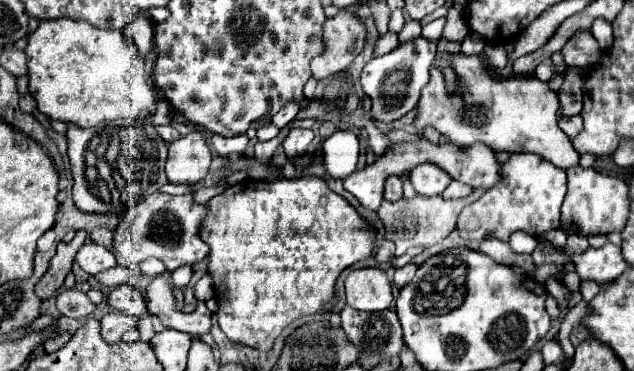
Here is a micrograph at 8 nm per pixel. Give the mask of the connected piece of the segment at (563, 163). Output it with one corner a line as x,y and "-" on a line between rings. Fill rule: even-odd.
453,55
451,67
457,73
455,95
445,91
445,79
437,65
431,67
431,79
423,87
421,101
417,105
419,117
415,127
419,133
423,133
425,125
433,125
447,141
455,145
471,145
481,141
493,151
537,153
559,169
569,169
579,163
579,153
575,153
569,137
557,125
559,98
547,83
539,81
537,77
497,79
491,75
481,57

